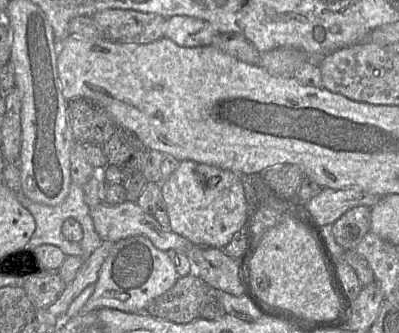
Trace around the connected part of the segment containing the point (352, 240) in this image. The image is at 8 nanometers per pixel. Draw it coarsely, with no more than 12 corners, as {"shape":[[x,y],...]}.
{"shape":[[356,206],[331,225],[344,250],[370,231],[371,207]]}

